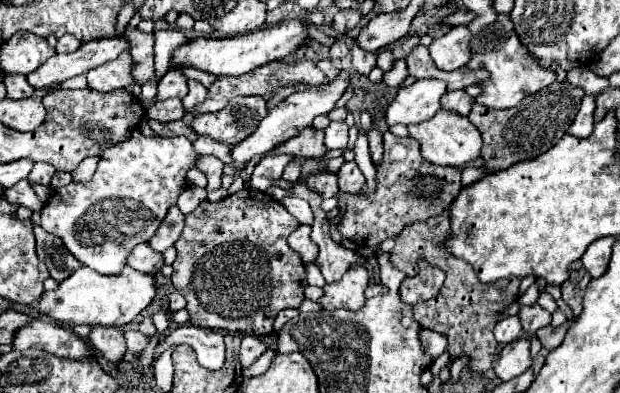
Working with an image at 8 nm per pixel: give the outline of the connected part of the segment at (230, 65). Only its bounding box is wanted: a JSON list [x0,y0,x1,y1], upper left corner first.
[169,19,307,75]

